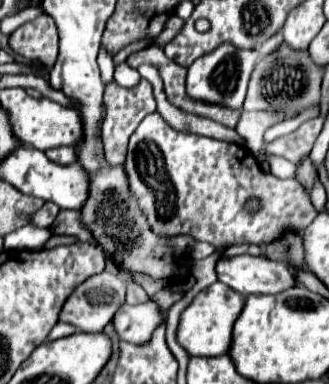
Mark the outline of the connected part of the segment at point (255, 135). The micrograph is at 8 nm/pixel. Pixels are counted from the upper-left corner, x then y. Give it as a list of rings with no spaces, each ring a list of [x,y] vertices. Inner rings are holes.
[[[244,111],[236,125],[236,133],[246,141],[246,147],[252,153],[258,153],[264,147],[264,139],[262,139],[264,131],[270,129],[278,121],[282,121],[280,113],[258,113],[258,111],[248,113],[248,111]]]

